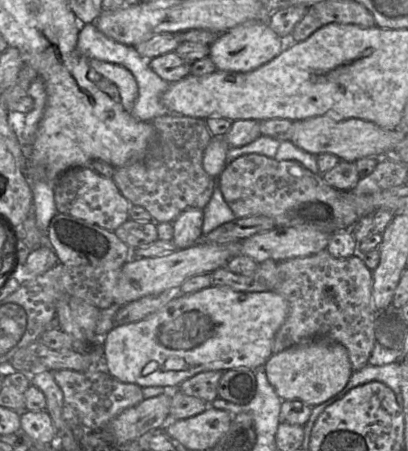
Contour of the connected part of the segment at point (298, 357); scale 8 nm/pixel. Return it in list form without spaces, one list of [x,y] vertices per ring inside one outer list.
[[[317,338],[273,354],[264,365],[269,383],[284,400],[299,400],[313,407],[338,394],[354,370],[346,347],[327,338]]]

